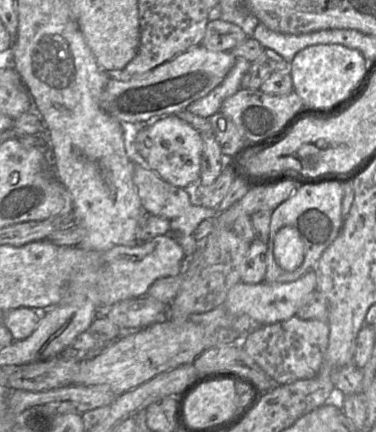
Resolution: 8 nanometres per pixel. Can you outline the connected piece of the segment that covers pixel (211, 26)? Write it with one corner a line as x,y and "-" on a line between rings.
216,19
209,21
201,45
212,51
232,51
248,38
237,25

